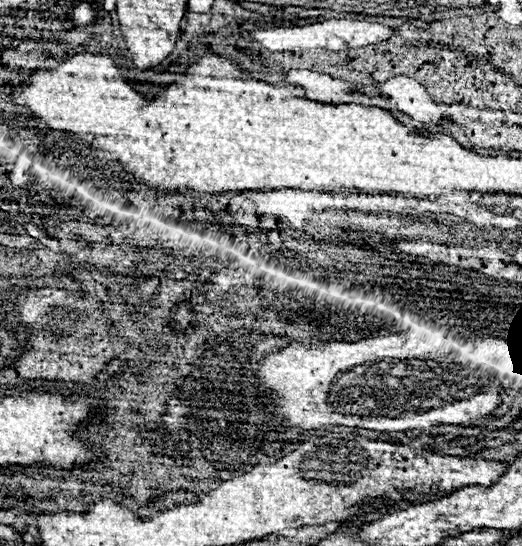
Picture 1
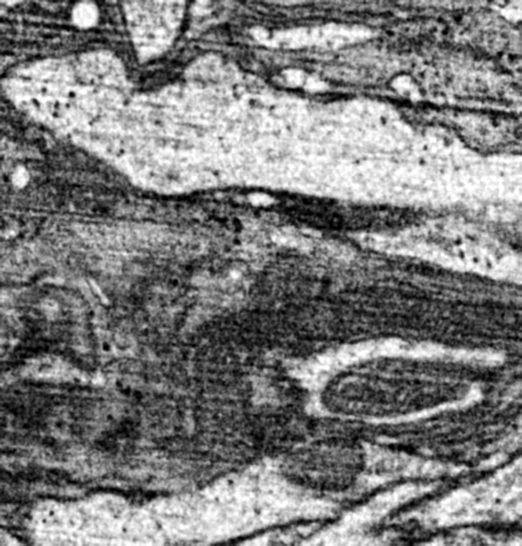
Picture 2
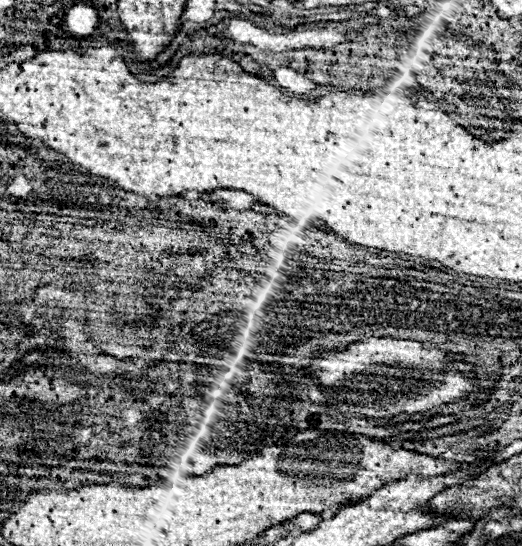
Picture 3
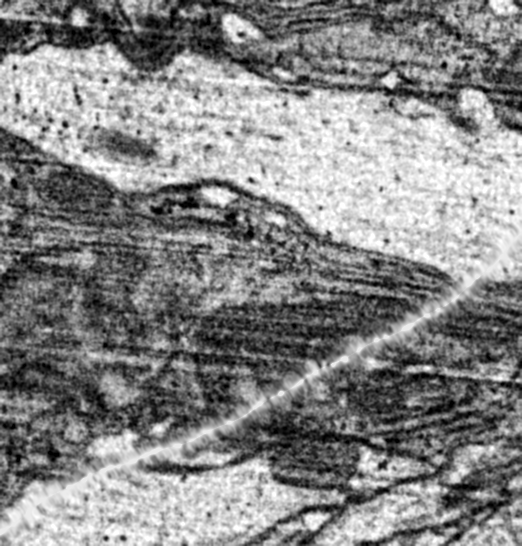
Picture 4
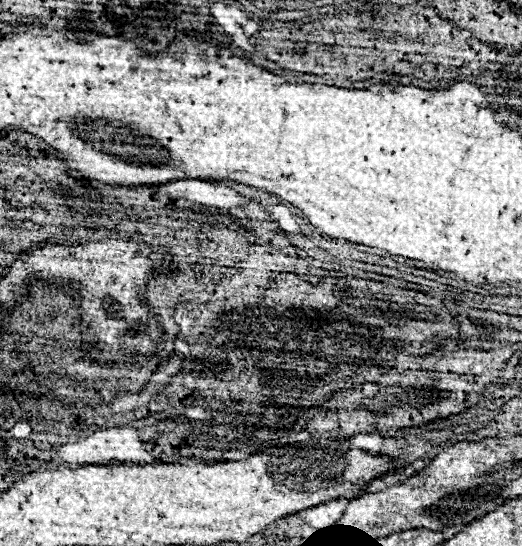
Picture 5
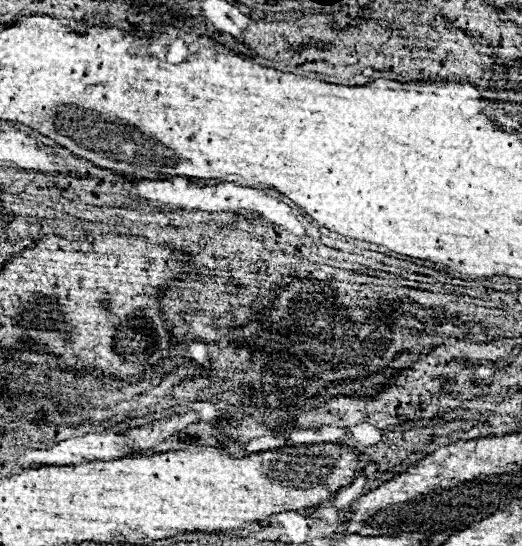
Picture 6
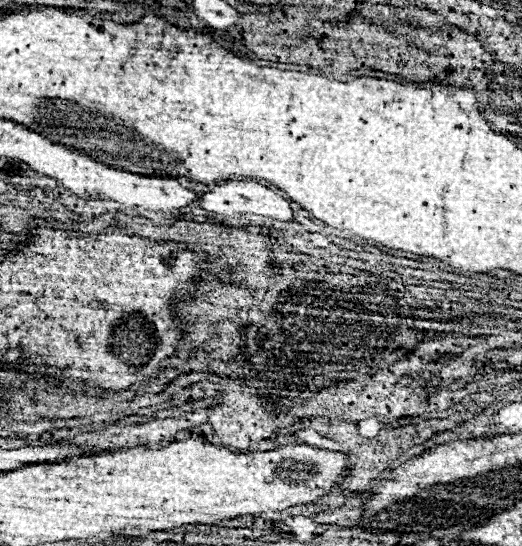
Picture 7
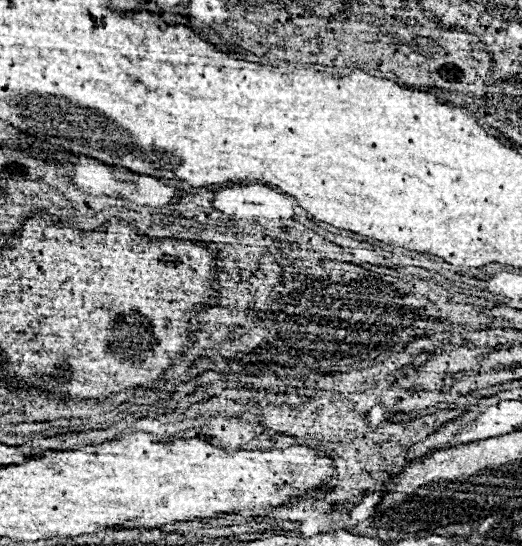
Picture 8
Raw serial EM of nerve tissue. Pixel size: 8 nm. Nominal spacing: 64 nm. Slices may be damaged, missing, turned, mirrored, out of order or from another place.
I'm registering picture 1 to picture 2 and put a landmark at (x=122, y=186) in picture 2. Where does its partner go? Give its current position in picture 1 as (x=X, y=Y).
(x=119, y=185)

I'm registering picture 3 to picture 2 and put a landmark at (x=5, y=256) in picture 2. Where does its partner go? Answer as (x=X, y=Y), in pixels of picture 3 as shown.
(x=3, y=260)

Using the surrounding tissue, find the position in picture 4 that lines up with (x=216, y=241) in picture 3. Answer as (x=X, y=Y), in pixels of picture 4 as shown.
(x=215, y=239)

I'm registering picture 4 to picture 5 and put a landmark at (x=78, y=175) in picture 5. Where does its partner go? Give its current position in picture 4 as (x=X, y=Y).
(x=75, y=177)

